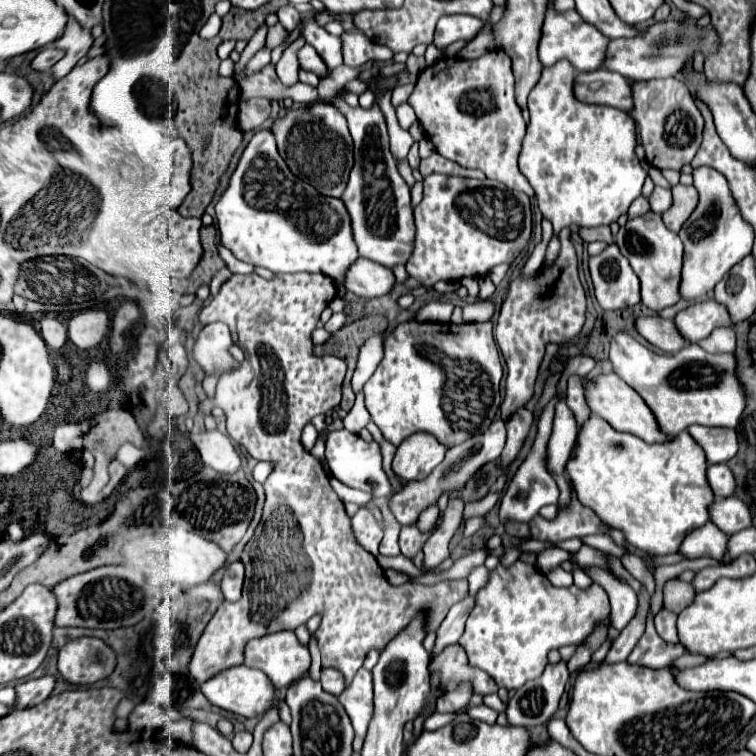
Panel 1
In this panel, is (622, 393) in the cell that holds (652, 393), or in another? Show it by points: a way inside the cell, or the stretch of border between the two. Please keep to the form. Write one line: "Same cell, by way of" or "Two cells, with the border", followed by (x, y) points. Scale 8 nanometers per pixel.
Two cells, with the border (614, 372), (627, 385), (633, 387), (638, 396), (645, 400), (645, 403), (649, 404), (663, 432)

